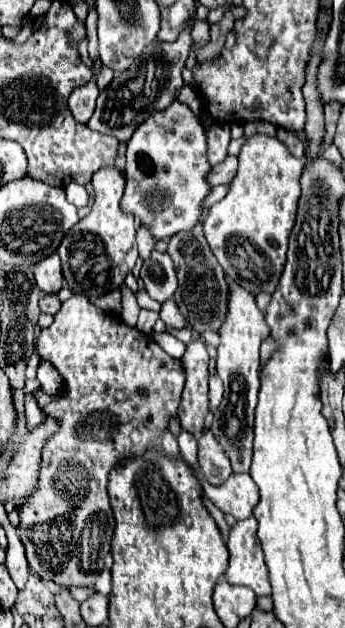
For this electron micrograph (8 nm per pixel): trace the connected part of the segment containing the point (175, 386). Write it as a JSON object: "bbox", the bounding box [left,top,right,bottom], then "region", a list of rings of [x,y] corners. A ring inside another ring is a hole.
{"bbox":[18,295,186,587],"region":[[[72,295],[62,303],[54,315],[54,323],[40,331],[36,351],[40,359],[50,361],[64,379],[64,387],[56,397],[44,391],[34,393],[44,413],[60,419],[62,427],[44,445],[40,483],[34,497],[20,505],[18,531],[26,547],[28,563],[40,579],[50,579],[64,587],[94,587],[98,573],[104,569],[104,557],[110,551],[116,523],[108,497],[108,475],[122,459],[144,455],[156,447],[156,439],[168,431],[168,421],[178,413],[176,401],[182,397],[186,375],[180,359],[172,359],[154,339],[148,339],[148,335],[136,327],[126,327],[120,317],[106,315],[82,295]],[[150,435],[154,443],[148,443]]]}

